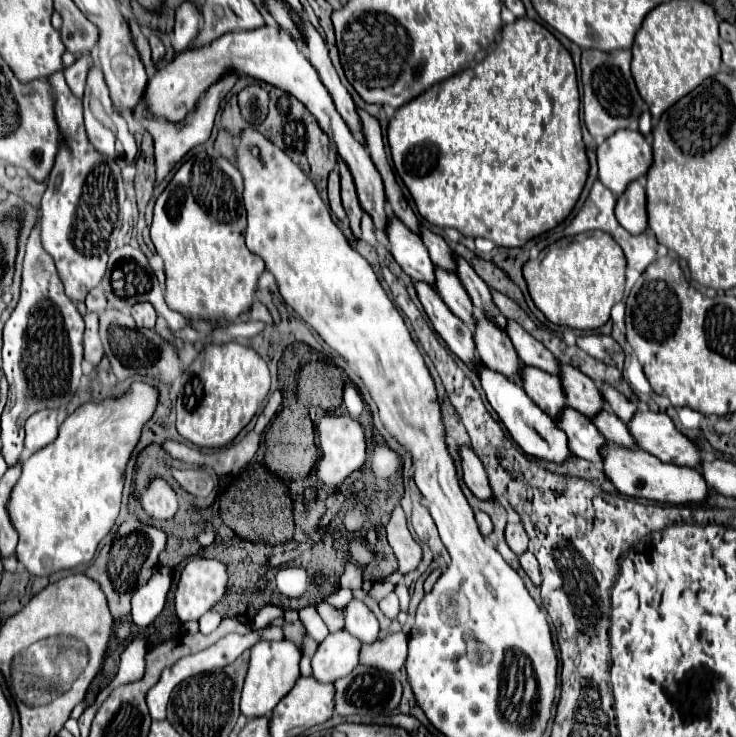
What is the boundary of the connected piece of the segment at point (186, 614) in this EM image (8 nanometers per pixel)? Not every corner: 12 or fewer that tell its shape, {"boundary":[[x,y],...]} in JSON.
{"boundary":[[194,557],[182,569],[176,613],[198,621],[226,593],[226,565]]}

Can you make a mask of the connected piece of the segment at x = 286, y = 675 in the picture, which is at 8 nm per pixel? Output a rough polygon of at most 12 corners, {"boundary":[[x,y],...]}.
{"boundary":[[288,639],[250,649],[240,711],[268,717],[300,677]]}

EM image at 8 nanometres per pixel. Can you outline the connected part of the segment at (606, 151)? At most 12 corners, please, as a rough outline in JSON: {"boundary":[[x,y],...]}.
{"boundary":[[618,129],[598,147],[598,177],[614,193],[646,175],[652,145]]}

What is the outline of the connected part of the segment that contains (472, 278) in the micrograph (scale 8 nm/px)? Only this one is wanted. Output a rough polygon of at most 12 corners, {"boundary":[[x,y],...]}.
{"boundary":[[454,253],[458,279],[468,291],[474,311],[486,313],[506,329],[506,317],[492,303],[488,285]]}

